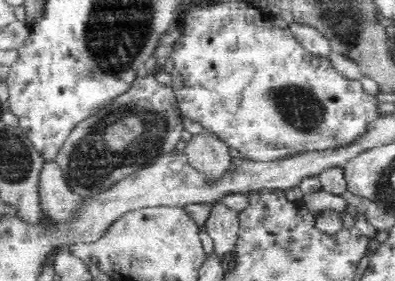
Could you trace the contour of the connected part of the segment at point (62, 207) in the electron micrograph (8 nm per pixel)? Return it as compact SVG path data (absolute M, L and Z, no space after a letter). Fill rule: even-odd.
M56 159L45 162L41 169L39 194L43 217L53 221L65 221L65 223L85 200L83 196L75 194L68 187Z

